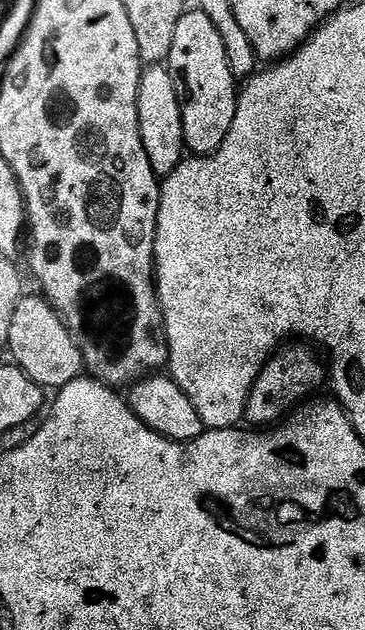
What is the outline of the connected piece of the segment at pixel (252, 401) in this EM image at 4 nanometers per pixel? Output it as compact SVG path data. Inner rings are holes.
M296 342L291 346L281 347L279 352L269 358L262 370L262 374L258 374L258 378L250 390L250 398L246 402L244 420L247 423L252 423L249 425L272 426L277 422L283 421L297 405L307 401L313 394L319 393L316 391L323 384L325 387L325 361L323 364L311 350L313 351L307 343ZM292 346L293 348L288 348Z

